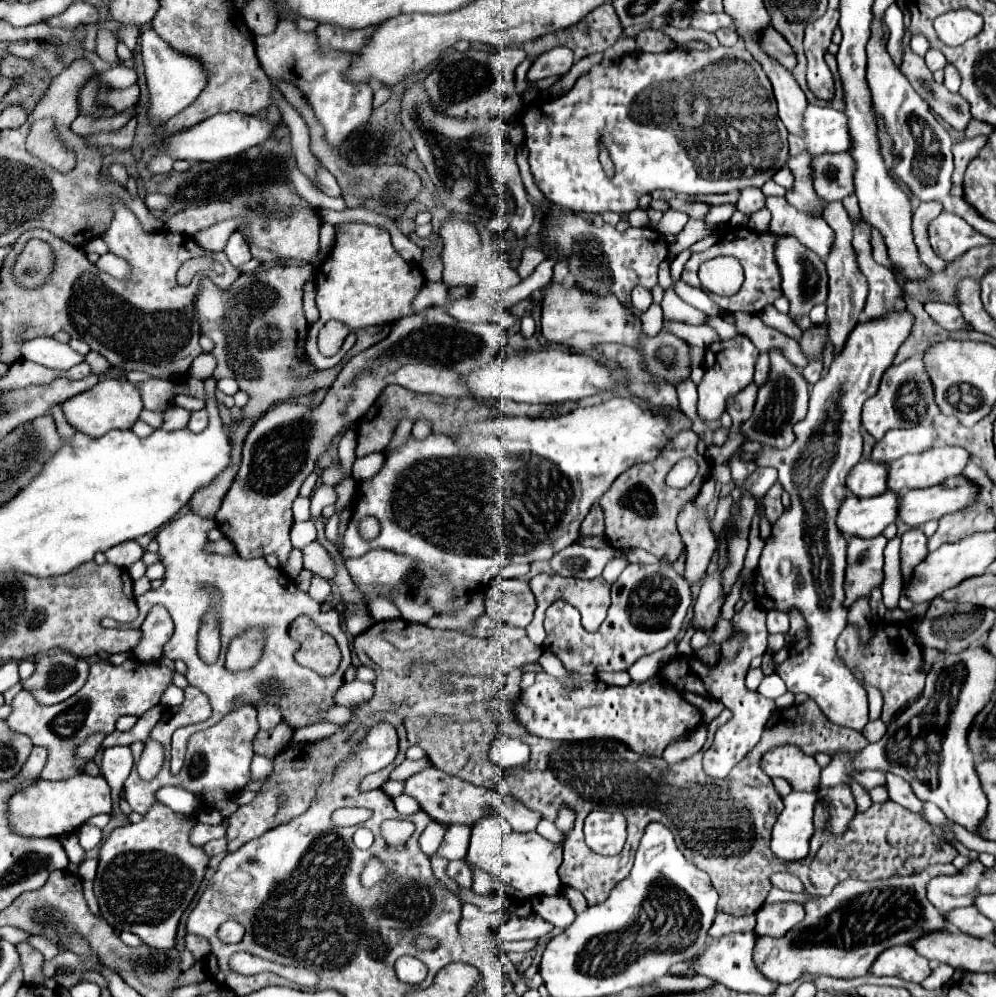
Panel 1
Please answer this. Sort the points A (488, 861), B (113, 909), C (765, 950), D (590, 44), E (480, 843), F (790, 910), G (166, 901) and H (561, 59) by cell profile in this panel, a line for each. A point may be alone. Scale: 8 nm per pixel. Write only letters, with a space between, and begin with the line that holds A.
A E
B G
C
D
F
H

